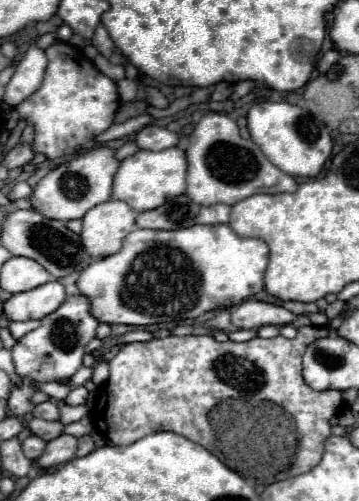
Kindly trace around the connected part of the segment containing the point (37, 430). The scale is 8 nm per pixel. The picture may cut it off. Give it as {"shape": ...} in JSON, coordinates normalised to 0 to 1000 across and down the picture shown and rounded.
{"shape":[[[89,836],[78,844],[78,856],[89,860],[89,868],[106,868],[117,872],[123,880],[139,880],[139,876],[156,876],[162,868],[173,868],[173,856],[178,848],[162,840],[162,844],[139,844],[139,840],[123,840],[123,836]]]}

